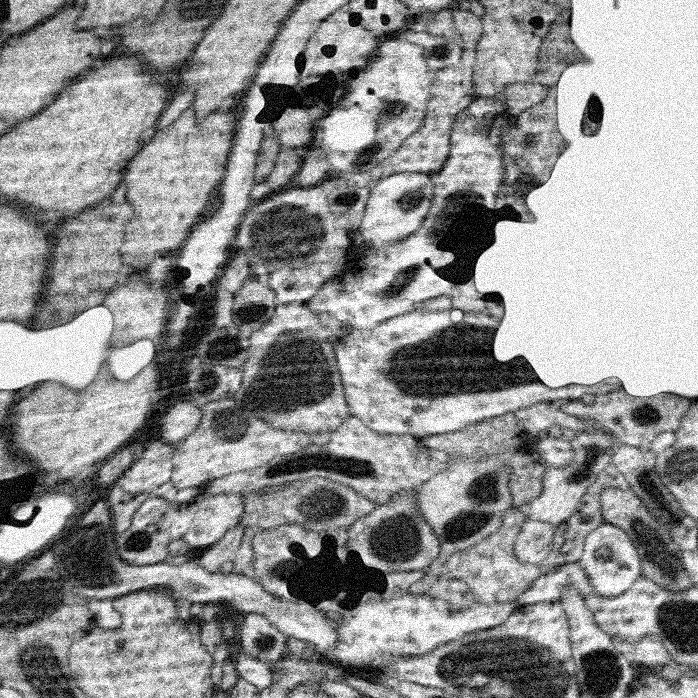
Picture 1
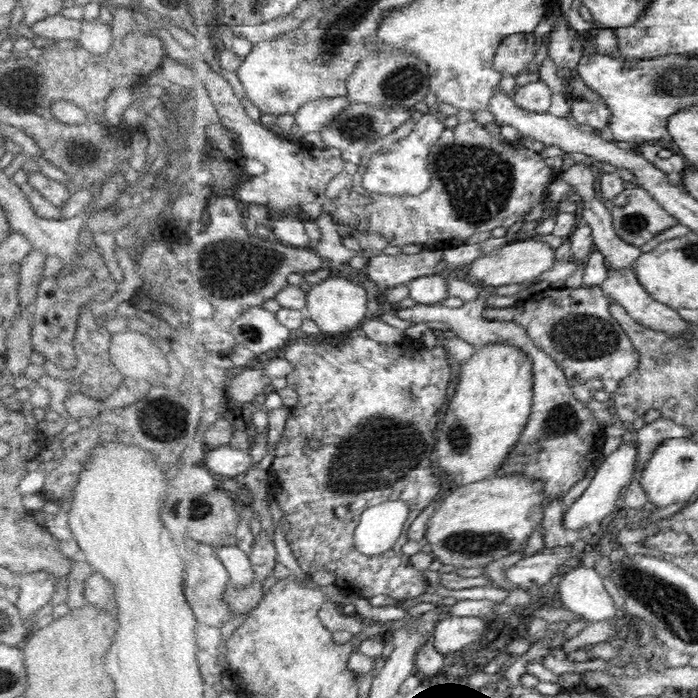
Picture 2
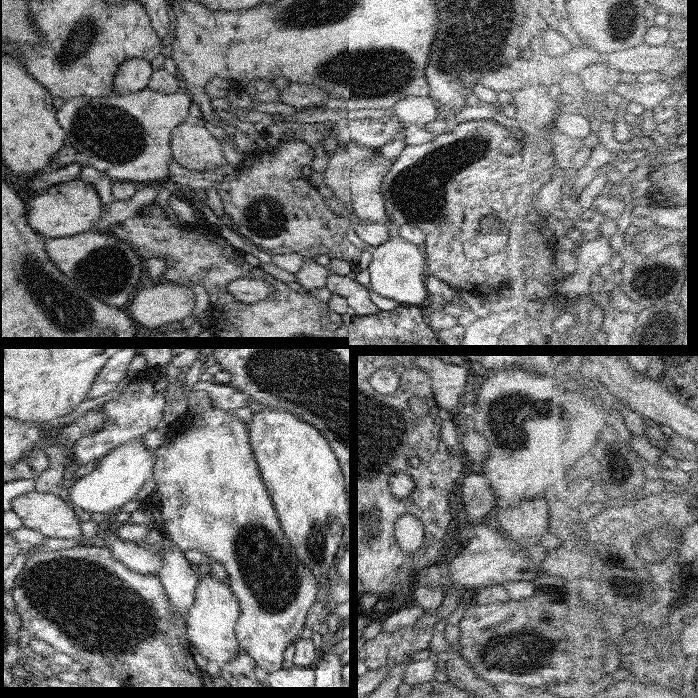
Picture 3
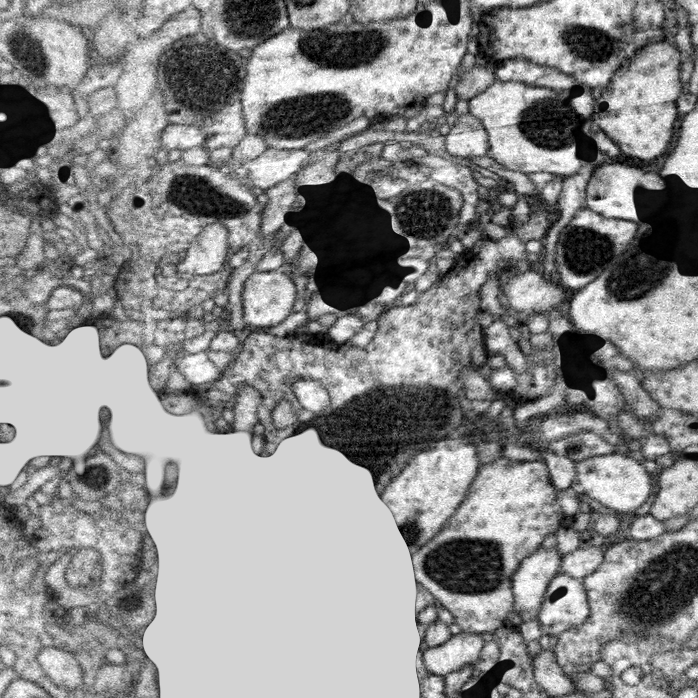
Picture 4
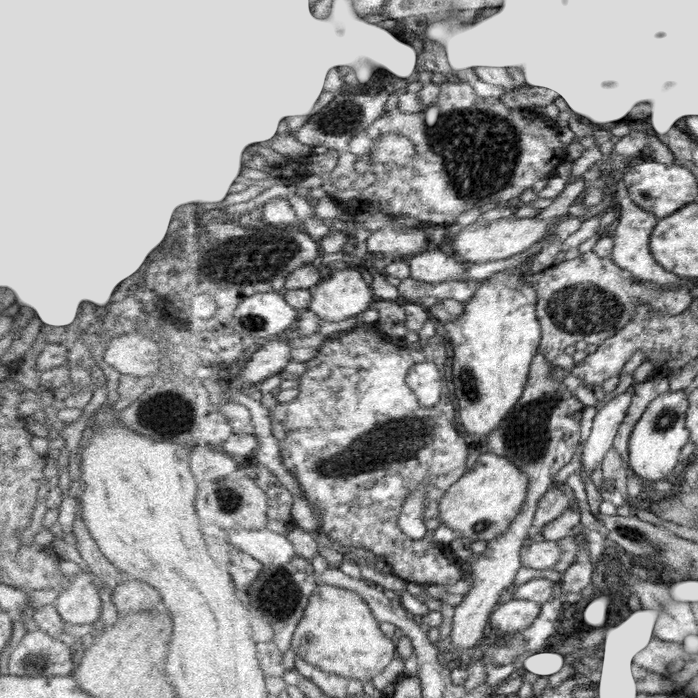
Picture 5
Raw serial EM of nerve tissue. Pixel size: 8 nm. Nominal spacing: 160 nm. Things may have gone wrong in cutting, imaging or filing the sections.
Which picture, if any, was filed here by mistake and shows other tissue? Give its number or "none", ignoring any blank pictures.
1

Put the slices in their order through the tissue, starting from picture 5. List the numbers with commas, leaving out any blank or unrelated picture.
5, 2, 4, 3

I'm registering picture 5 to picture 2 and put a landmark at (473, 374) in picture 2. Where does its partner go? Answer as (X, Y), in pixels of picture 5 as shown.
(480, 344)

